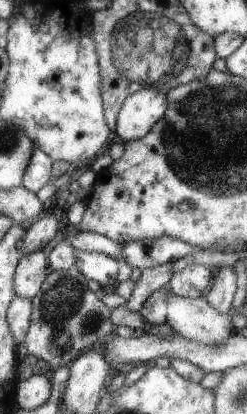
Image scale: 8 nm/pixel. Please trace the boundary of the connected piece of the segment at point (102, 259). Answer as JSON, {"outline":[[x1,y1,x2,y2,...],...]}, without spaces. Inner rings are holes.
{"outline":[[78,250,75,264,90,280,95,280,101,287,115,287,118,284,116,280,120,262,109,254]]}

